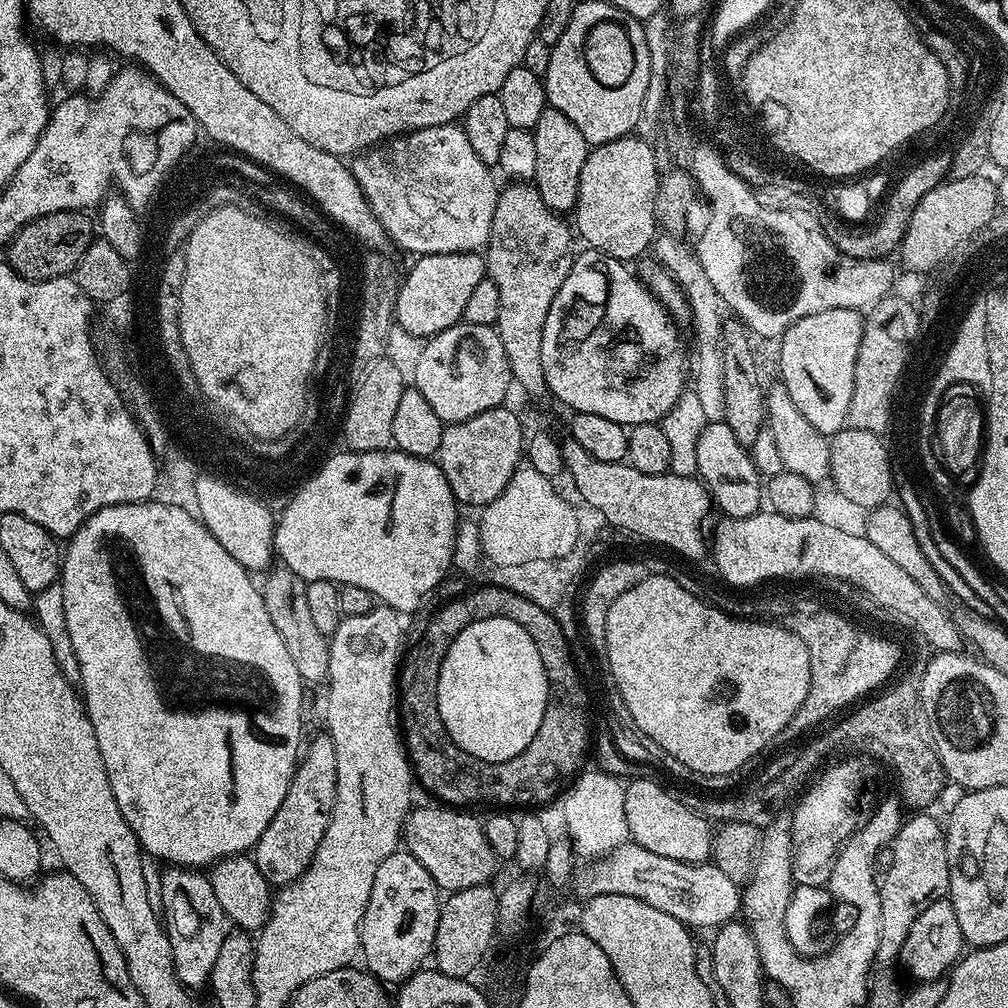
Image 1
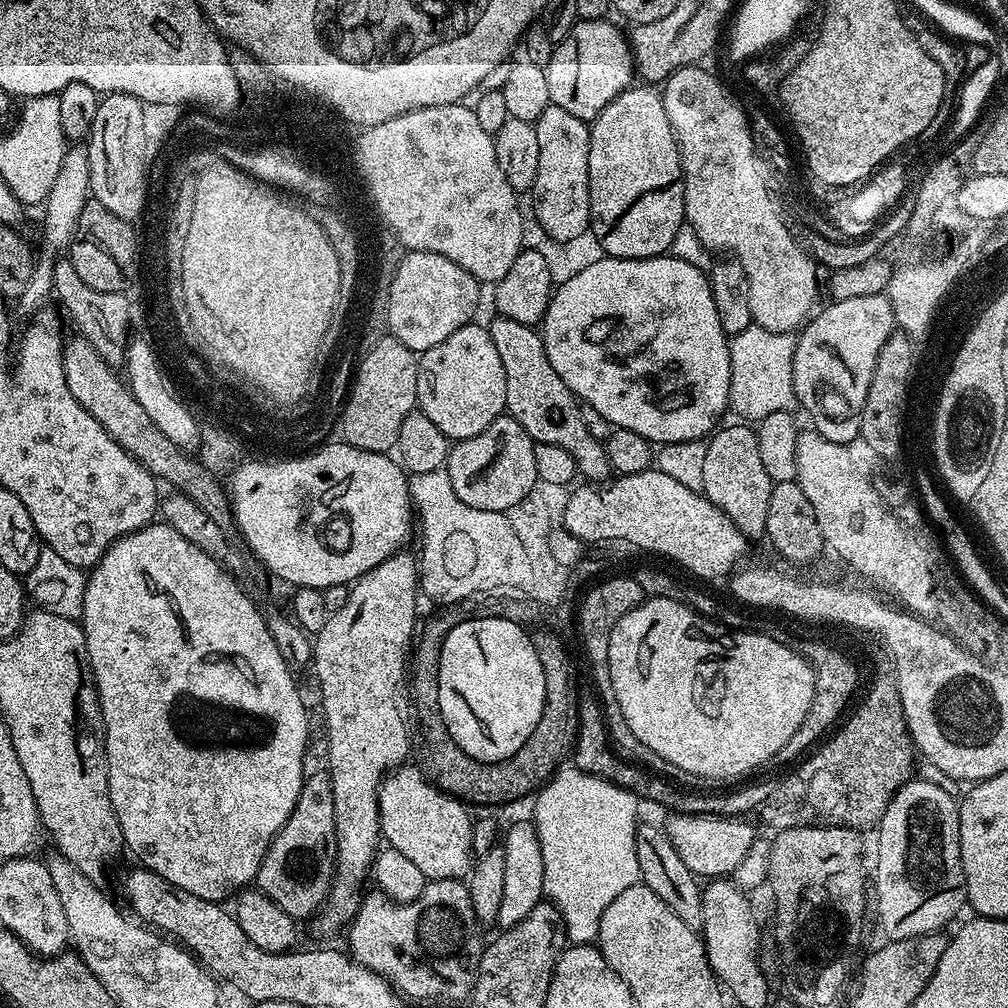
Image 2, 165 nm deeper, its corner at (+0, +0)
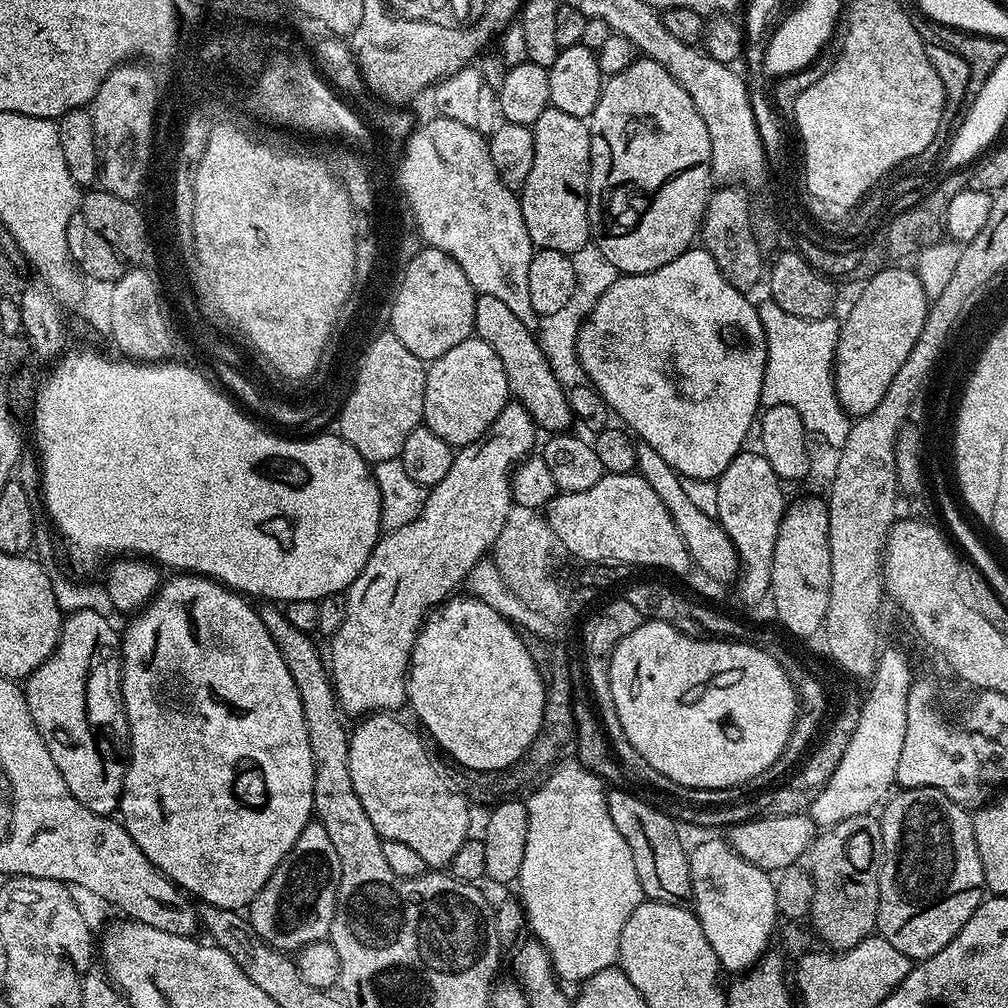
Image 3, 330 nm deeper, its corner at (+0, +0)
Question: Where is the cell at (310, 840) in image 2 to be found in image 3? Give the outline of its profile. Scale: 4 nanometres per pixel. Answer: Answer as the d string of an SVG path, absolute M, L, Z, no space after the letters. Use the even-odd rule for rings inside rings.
M308 823L266 886L262 886L260 895L252 900L251 931L285 954L295 954L308 944L325 939L332 931L339 881L338 854L330 834L326 834L326 826Z

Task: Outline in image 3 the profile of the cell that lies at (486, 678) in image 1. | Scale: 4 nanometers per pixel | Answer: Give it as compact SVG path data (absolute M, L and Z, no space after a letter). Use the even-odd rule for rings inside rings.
M460 595L445 599L435 610L429 611L421 624L408 665L406 700L420 719L419 727L425 733L428 731L437 746L449 752L459 767L499 774L520 762L544 727L544 677L528 653L524 636L509 621L475 596Z

